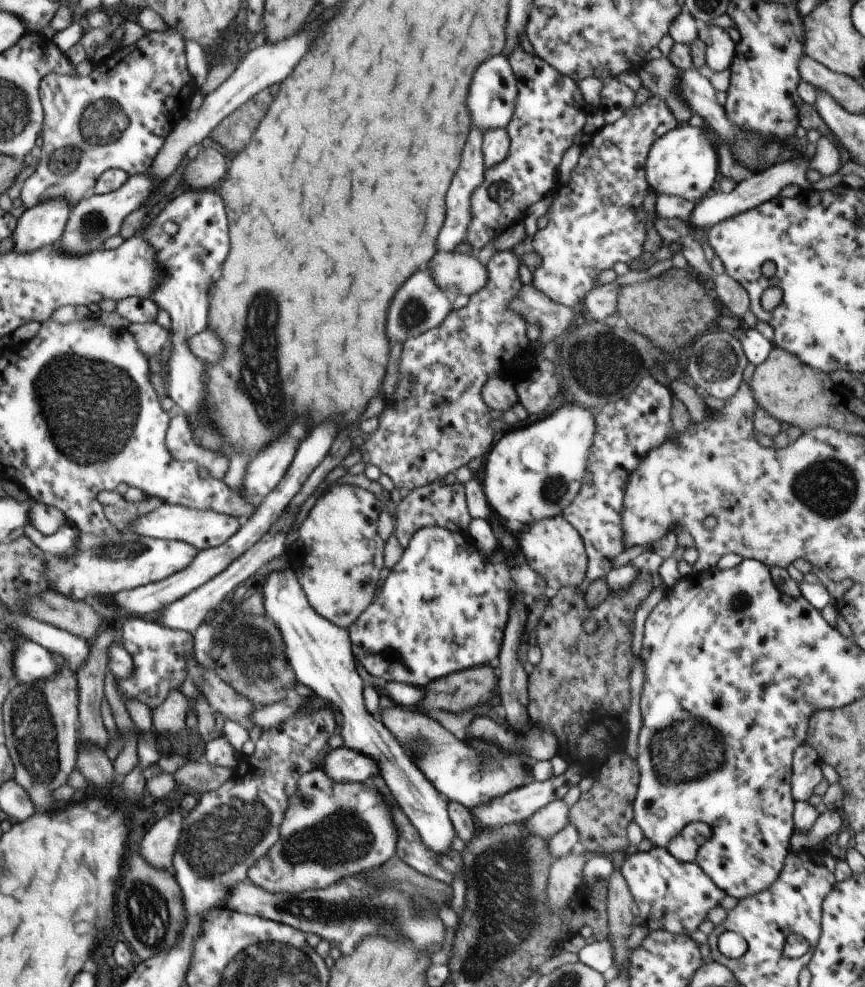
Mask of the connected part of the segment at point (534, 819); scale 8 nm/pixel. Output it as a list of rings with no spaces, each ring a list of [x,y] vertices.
[[[563,799],[556,800],[524,820],[524,828],[532,836],[540,836],[548,841],[552,835],[556,835],[567,826],[568,814],[566,802]]]

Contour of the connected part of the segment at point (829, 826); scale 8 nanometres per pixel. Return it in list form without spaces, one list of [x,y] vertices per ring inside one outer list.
[[[826,811],[818,816],[814,826],[808,832],[794,832],[790,840],[790,850],[817,850],[832,834],[839,834],[842,818],[836,811]]]

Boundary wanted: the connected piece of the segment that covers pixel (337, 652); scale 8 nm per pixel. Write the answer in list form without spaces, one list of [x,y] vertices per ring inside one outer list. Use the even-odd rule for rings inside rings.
[[[290,567],[268,575],[263,597],[265,614],[280,630],[286,646],[284,661],[291,666],[296,680],[310,688],[319,698],[332,704],[339,715],[343,746],[376,760],[380,775],[388,784],[399,808],[414,824],[424,848],[430,848],[432,852],[436,852],[436,856],[446,856],[457,835],[448,815],[447,799],[426,780],[426,776],[410,760],[408,752],[396,742],[390,730],[384,728],[380,720],[368,714],[362,694],[364,684],[356,670],[356,660],[347,630],[331,624],[312,609]]]

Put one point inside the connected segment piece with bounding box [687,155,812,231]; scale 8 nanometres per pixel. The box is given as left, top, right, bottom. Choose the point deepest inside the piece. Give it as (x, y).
(714, 208)

